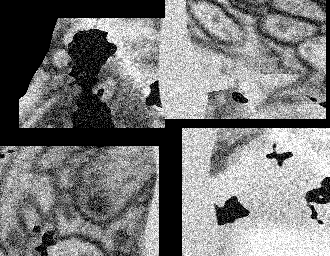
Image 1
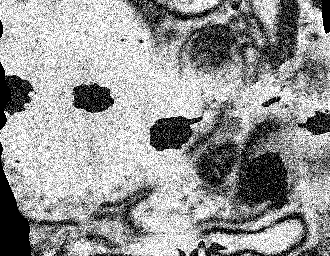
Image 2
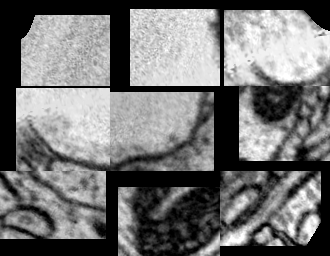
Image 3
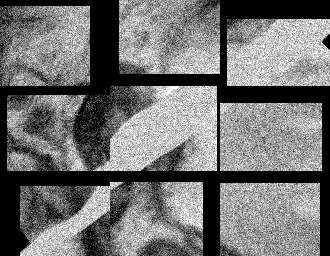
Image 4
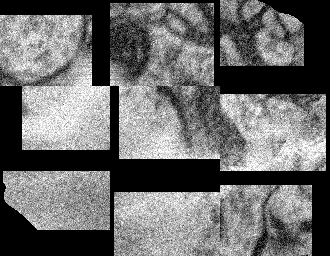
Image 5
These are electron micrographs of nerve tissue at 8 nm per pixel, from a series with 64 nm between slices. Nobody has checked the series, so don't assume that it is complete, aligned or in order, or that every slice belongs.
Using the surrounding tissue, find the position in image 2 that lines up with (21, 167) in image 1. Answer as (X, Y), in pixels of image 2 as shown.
(283, 40)

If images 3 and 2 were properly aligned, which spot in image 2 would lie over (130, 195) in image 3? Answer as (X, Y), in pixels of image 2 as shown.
(198, 179)

